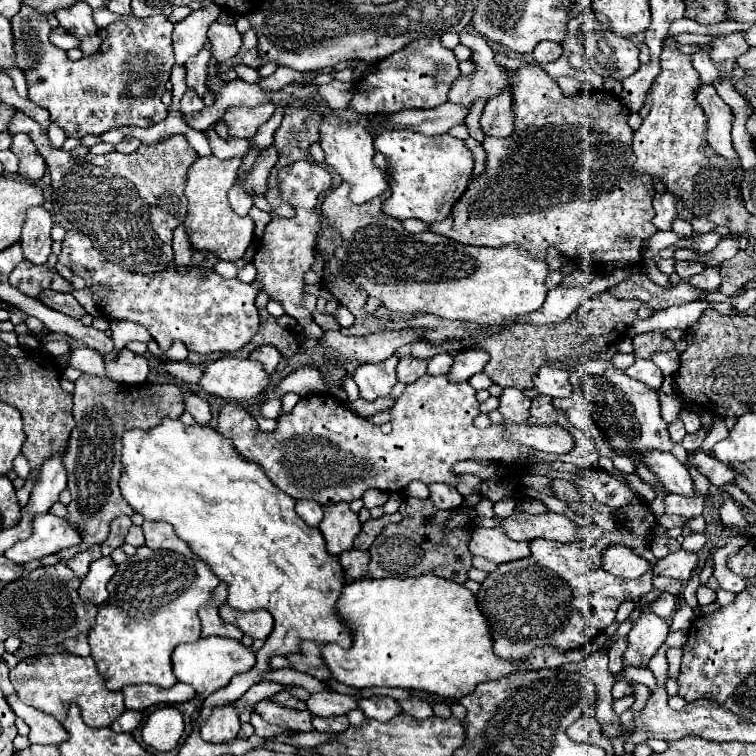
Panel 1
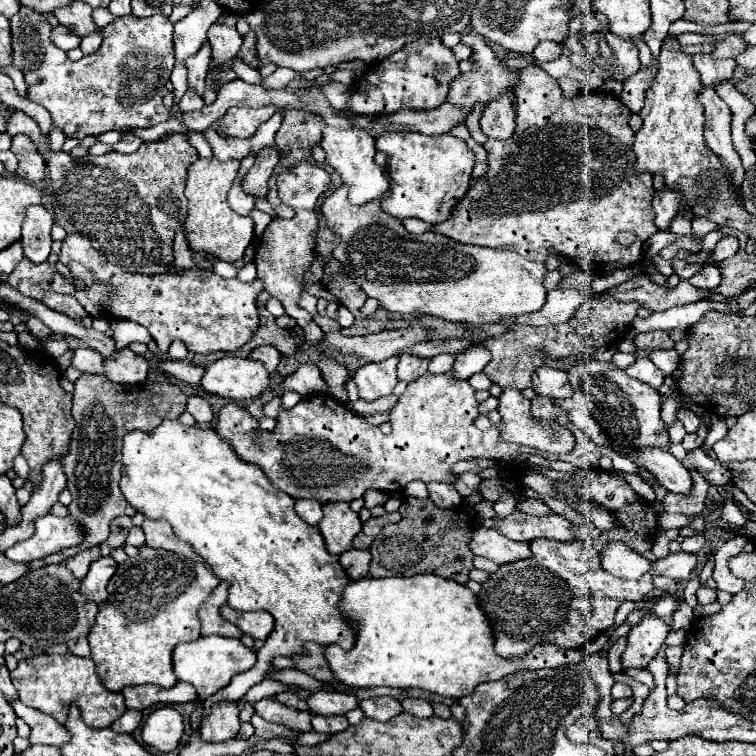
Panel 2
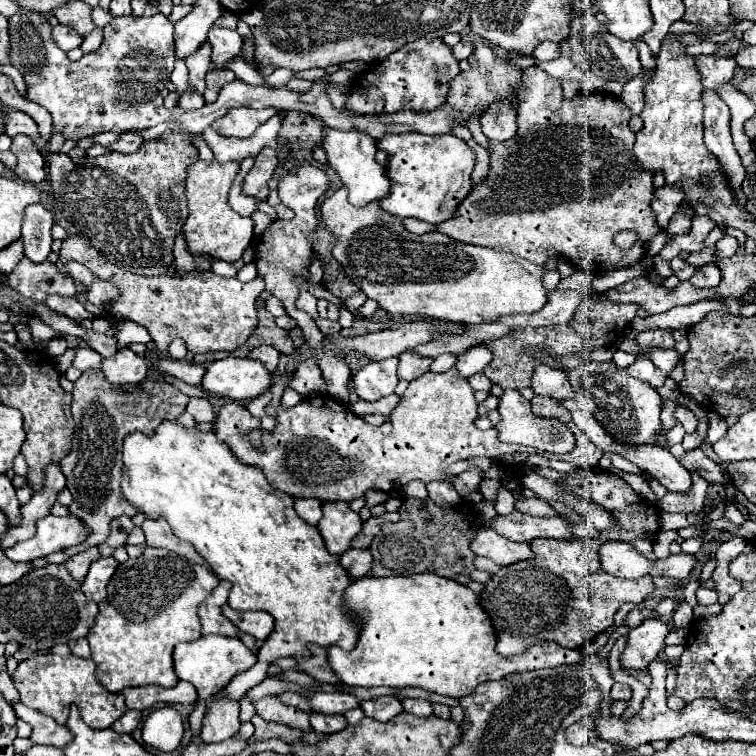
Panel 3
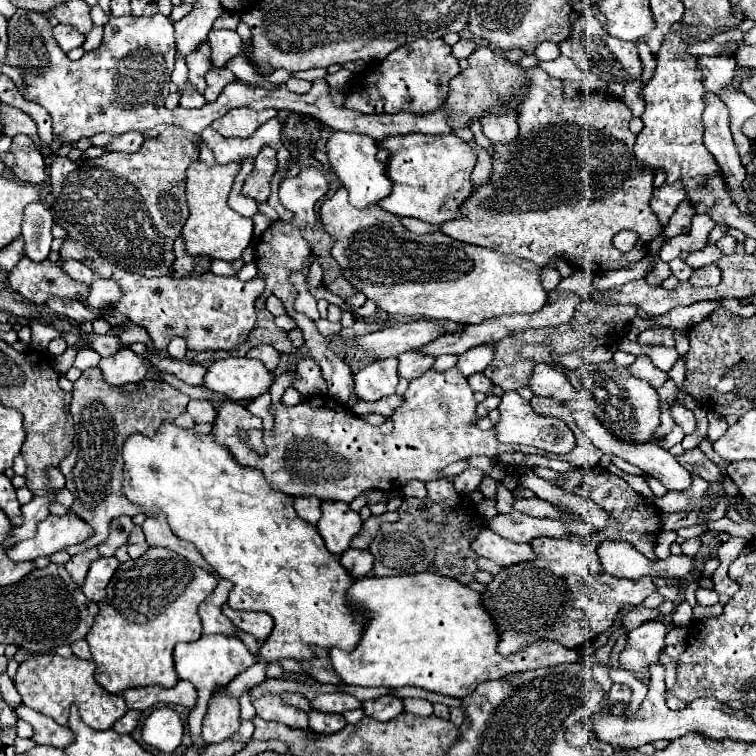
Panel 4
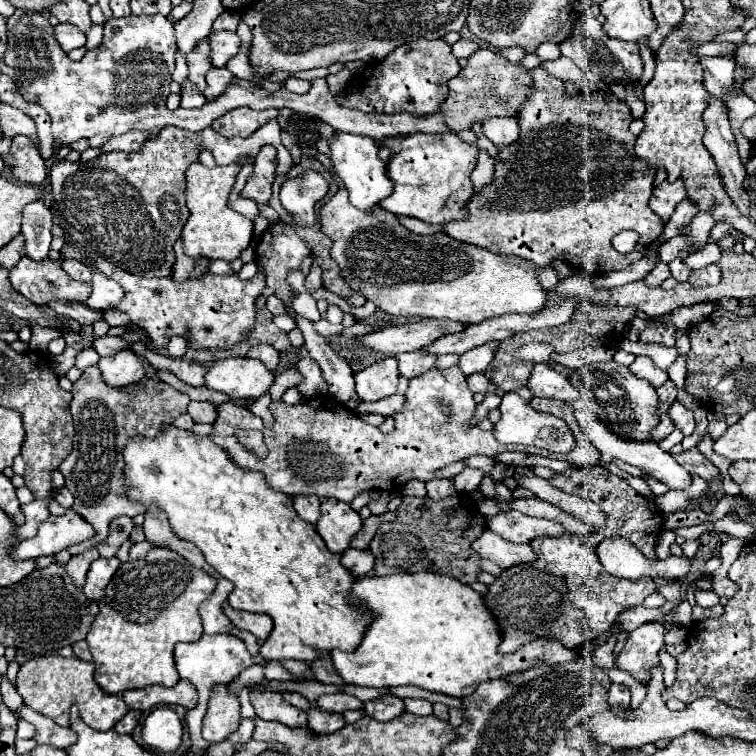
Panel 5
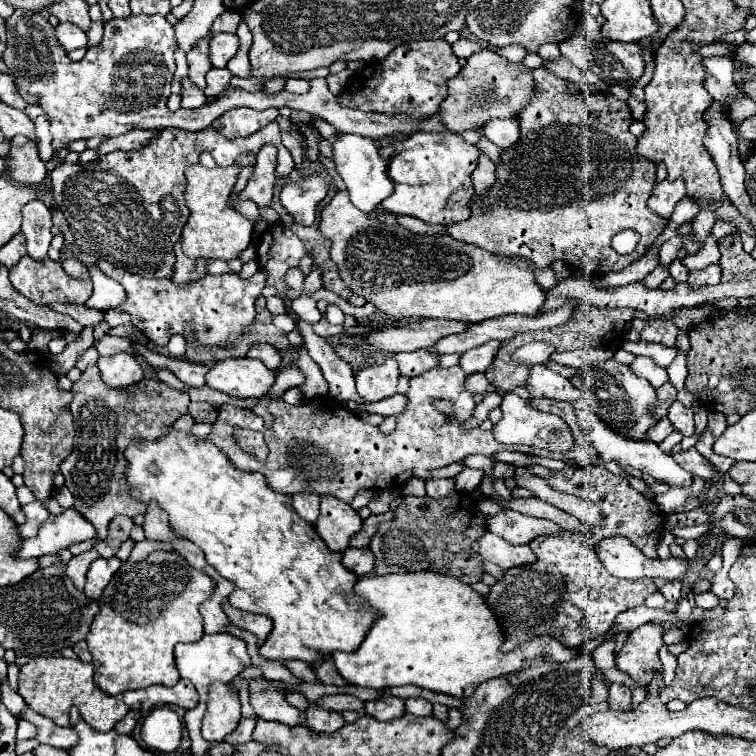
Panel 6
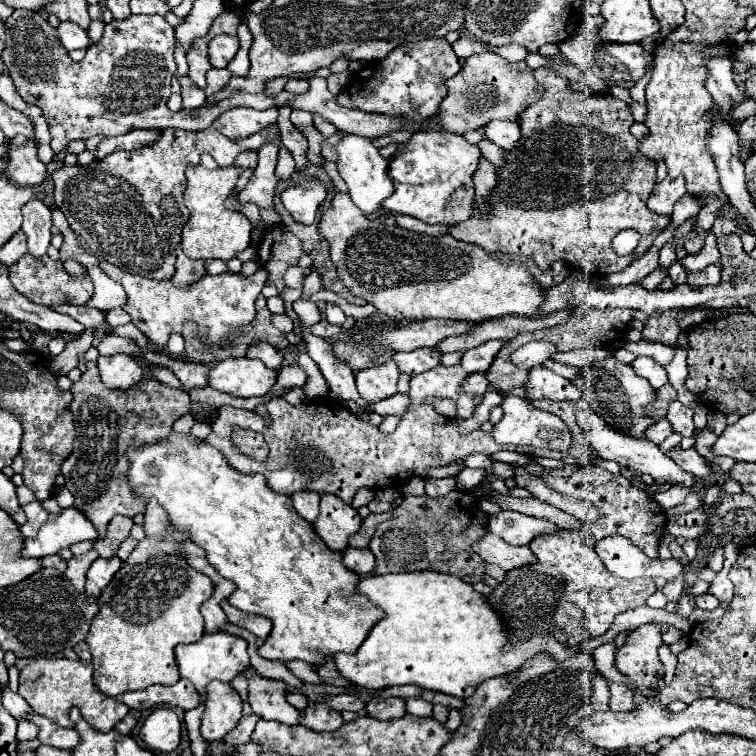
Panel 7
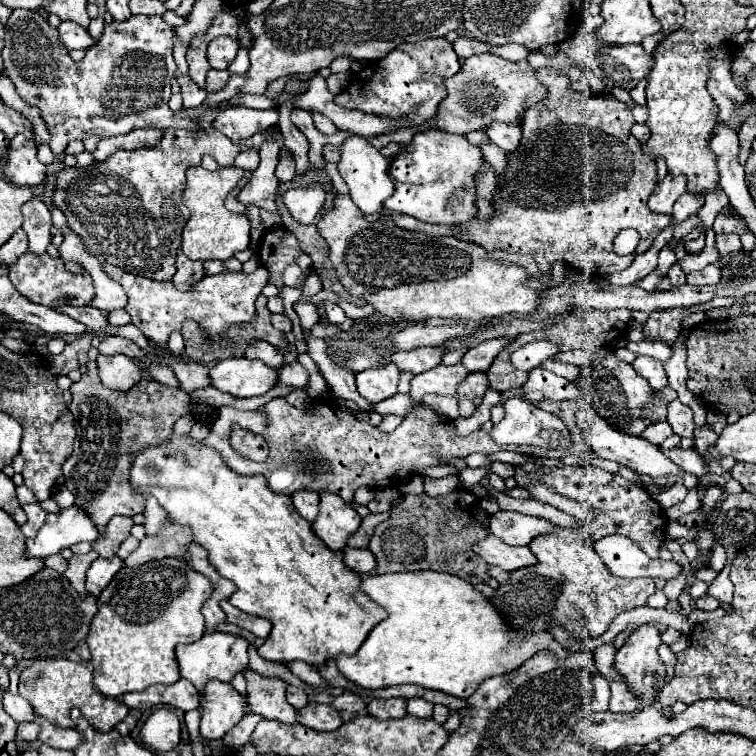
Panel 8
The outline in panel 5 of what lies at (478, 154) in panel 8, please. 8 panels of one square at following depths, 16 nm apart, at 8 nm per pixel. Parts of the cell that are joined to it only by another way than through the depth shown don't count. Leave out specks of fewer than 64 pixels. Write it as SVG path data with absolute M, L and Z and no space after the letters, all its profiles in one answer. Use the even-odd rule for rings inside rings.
M410 134L406 138L390 138L386 146L394 148L388 160L388 176L394 182L390 198L380 202L380 208L396 216L412 216L428 224L448 224L464 220L466 204L474 194L470 174L478 162L478 148L466 144L458 134Z

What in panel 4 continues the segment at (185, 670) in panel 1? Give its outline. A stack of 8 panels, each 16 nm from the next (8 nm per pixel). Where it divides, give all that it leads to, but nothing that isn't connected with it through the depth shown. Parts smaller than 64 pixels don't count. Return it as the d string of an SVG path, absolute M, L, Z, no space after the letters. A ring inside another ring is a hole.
M212 634L212 636L202 636L196 642L176 644L176 648L174 648L174 662L176 662L178 676L182 680L192 682L194 688L198 690L196 706L190 711L187 721L193 744L197 747L206 746L208 743L202 739L201 729L202 720L207 712L210 694L216 690L216 686L230 684L240 672L244 672L246 668L250 668L254 664L254 656L248 652L248 648L244 646L244 642L240 638Z

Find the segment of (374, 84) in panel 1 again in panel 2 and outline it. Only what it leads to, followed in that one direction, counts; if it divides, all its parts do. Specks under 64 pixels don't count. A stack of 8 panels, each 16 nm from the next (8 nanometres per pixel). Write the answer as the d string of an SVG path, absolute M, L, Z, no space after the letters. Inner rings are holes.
M418 38L412 44L400 48L392 56L374 64L364 76L356 78L352 84L352 96L348 108L360 114L392 114L402 108L408 110L430 110L446 102L450 82L460 74L458 60L452 50L442 44L440 38L426 40Z

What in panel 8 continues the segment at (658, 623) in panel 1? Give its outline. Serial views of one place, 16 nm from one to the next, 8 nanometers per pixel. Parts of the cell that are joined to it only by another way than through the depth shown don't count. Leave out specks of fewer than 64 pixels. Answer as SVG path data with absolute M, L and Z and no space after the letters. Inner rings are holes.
M642 624L632 636L626 638L624 646L616 652L612 668L626 680L628 688L642 700L642 704L648 704L648 700L656 700L662 686L666 684L666 666L658 656L658 646L662 644L660 640L660 630L656 624Z

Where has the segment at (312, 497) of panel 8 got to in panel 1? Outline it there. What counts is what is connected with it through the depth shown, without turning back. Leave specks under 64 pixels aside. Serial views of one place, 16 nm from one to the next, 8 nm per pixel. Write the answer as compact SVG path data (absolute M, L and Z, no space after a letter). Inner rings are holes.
M296 500L296 512L308 526L318 526L324 516L322 506L314 500Z

